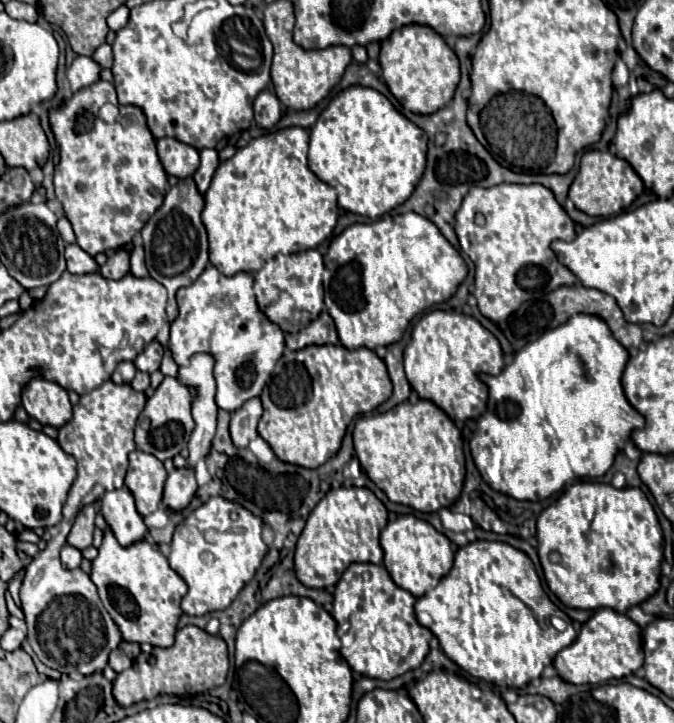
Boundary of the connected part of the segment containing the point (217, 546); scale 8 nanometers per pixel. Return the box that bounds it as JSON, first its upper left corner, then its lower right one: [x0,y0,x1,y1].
[168,496,268,616]

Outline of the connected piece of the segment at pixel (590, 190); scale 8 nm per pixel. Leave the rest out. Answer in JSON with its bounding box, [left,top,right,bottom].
[570,150,644,216]

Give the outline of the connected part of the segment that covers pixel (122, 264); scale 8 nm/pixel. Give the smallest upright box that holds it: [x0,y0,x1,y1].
[100,250,130,280]

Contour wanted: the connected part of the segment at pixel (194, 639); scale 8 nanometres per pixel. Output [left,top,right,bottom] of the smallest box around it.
[114,626,228,706]

